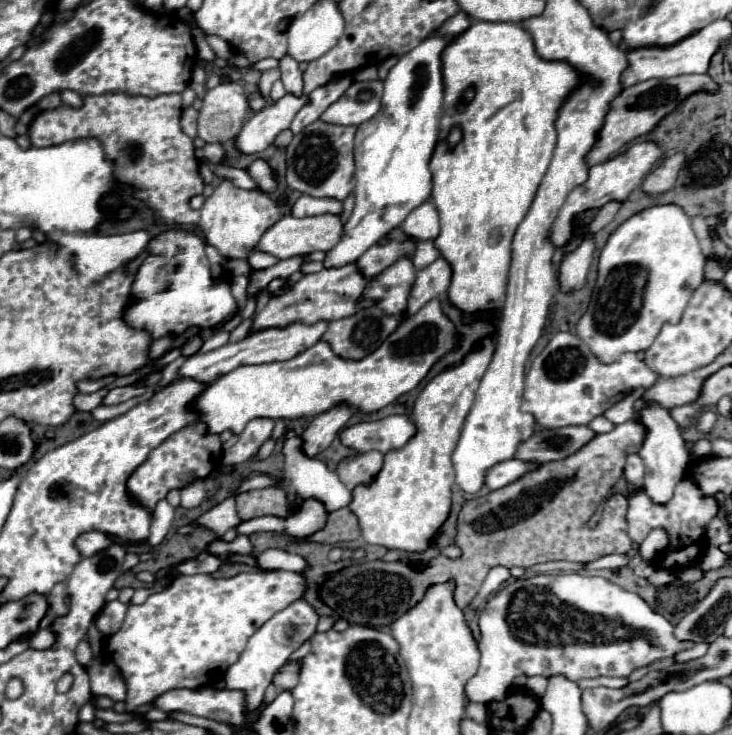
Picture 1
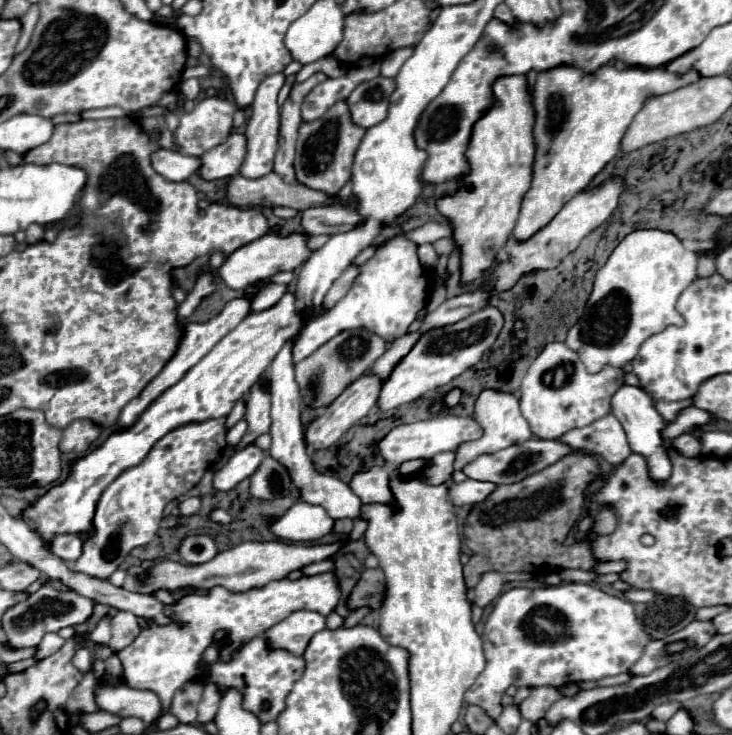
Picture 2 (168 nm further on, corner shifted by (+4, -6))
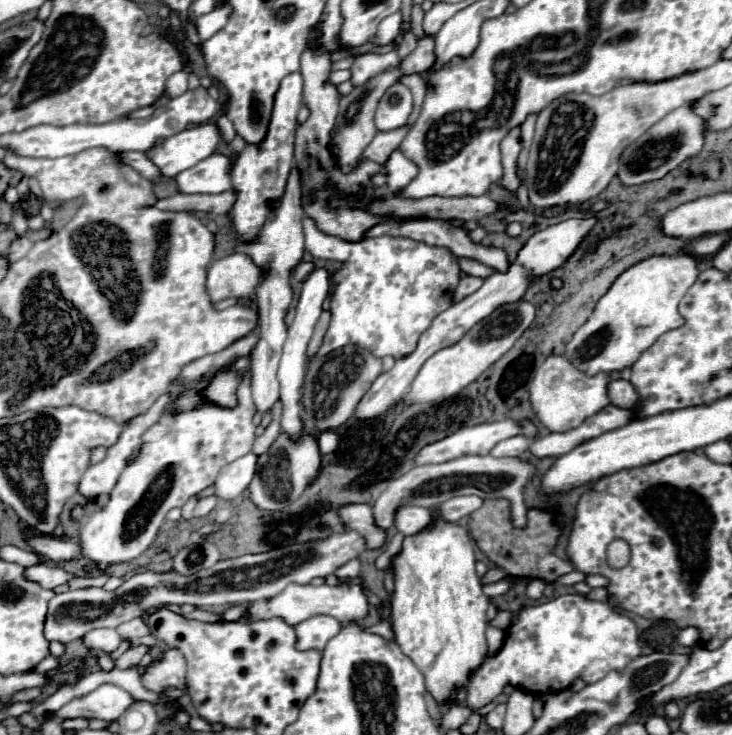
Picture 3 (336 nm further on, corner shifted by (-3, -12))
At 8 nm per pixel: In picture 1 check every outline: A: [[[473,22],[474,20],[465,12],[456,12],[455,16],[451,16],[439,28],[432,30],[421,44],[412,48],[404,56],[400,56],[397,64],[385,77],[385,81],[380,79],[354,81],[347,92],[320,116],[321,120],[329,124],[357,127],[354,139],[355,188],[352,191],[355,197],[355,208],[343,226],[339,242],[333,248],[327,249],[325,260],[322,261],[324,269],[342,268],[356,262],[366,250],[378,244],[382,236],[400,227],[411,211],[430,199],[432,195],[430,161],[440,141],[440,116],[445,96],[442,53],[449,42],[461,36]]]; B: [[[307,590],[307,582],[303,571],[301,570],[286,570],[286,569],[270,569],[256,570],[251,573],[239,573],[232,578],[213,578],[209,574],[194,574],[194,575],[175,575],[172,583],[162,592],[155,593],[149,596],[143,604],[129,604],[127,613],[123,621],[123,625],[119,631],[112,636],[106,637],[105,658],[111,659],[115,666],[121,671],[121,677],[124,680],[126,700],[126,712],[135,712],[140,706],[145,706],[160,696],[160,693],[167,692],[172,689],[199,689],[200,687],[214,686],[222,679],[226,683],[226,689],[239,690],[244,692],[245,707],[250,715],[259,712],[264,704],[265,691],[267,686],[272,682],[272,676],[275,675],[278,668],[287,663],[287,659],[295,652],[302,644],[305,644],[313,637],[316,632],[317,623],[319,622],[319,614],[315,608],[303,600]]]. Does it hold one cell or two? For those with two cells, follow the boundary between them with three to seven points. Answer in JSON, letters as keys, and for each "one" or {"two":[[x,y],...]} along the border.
{"A":{"two":[[384,81],[381,106],[374,115],[357,127]]},"B":{"two":[[301,599],[296,599],[277,611],[246,642],[244,650],[225,671],[223,679]]}}

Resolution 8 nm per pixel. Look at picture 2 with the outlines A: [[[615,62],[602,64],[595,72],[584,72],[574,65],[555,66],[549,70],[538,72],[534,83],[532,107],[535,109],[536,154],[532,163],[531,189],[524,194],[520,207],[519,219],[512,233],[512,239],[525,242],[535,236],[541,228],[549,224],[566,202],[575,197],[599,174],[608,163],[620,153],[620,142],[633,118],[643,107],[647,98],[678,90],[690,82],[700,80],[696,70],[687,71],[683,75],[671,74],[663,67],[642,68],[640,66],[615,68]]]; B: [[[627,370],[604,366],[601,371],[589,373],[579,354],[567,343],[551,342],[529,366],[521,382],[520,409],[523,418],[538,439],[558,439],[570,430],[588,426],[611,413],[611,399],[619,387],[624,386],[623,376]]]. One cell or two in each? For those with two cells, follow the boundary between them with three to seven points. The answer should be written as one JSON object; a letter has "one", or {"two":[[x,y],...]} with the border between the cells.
{"A":"one","B":"one"}

